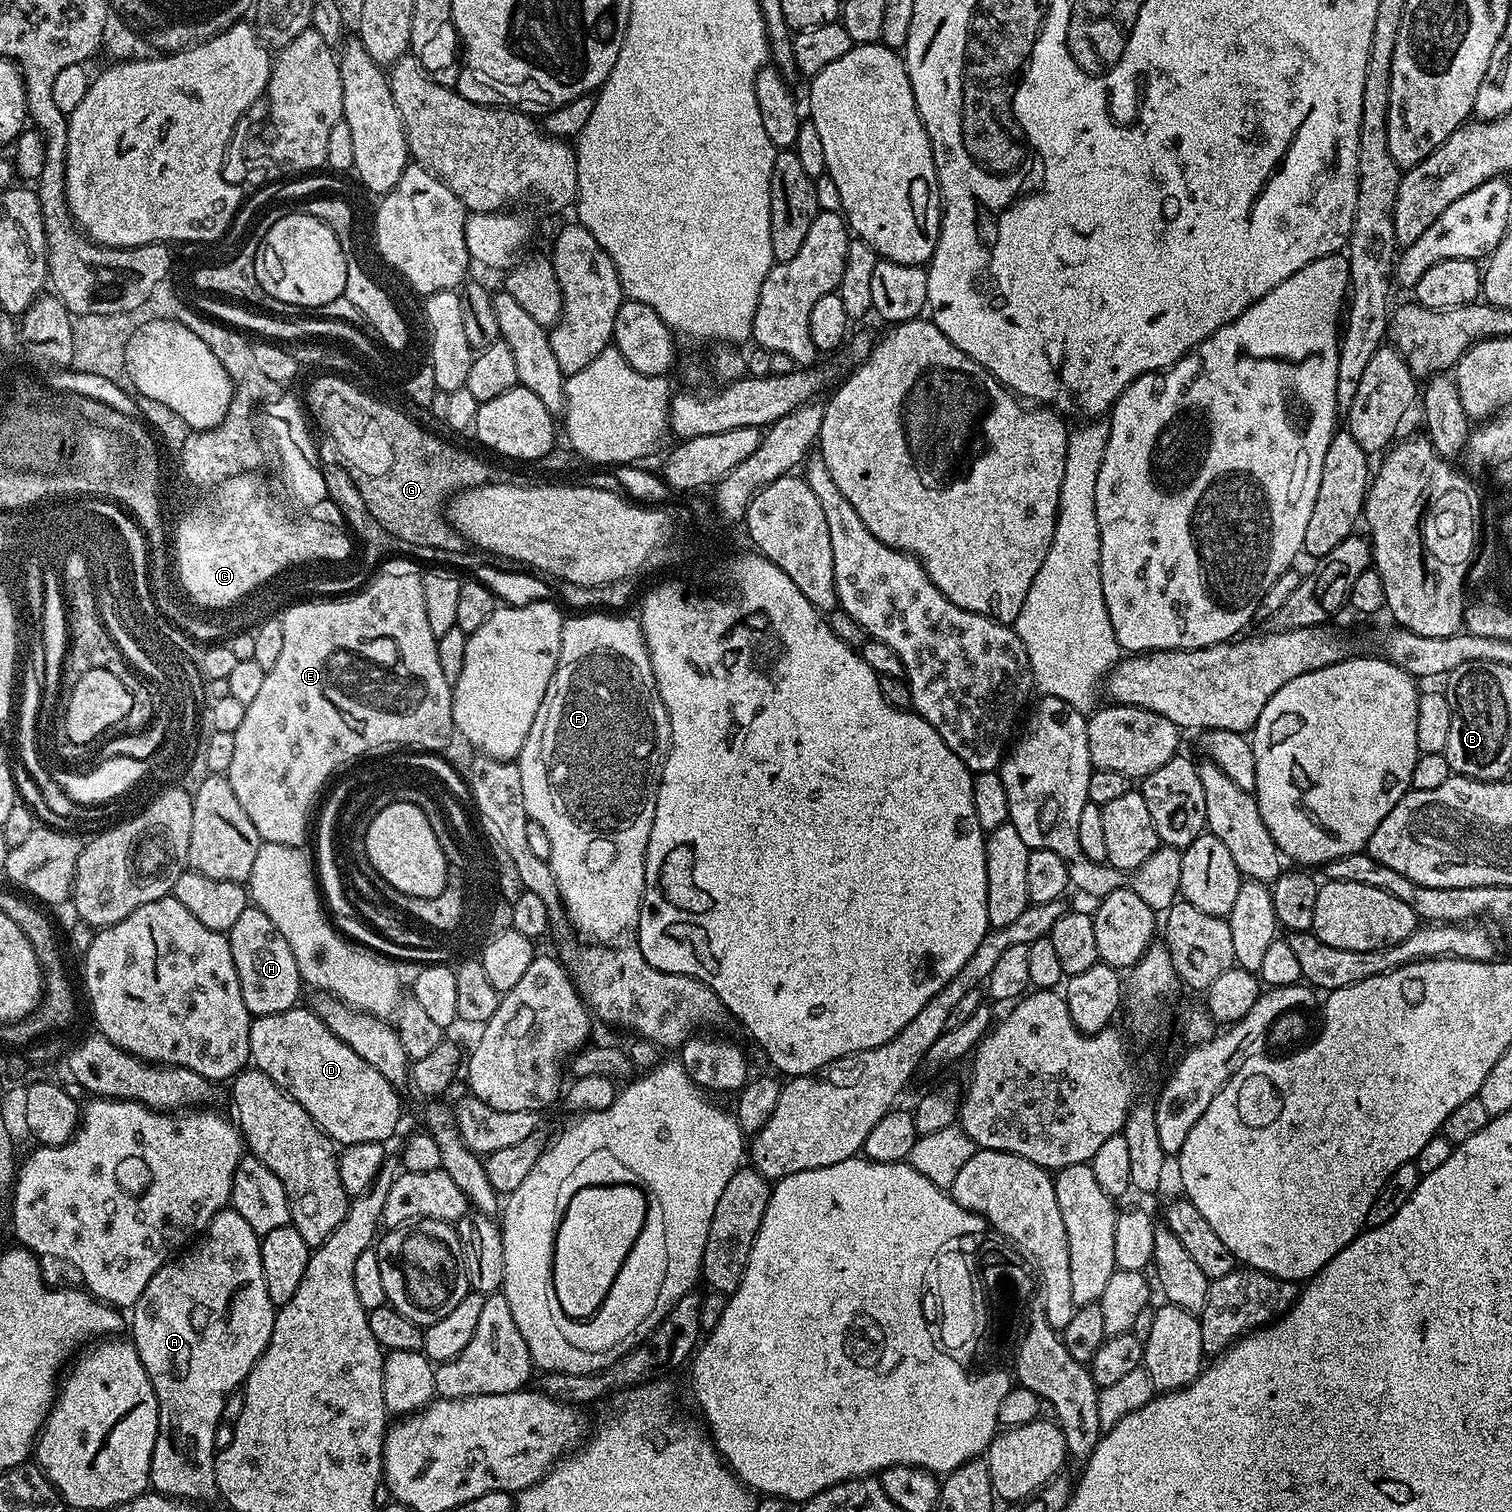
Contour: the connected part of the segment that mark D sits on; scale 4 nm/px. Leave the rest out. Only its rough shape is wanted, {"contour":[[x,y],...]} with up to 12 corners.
{"contour":[[308,1006],[258,1016],[251,1063],[337,1145],[388,1142],[400,1096]]}

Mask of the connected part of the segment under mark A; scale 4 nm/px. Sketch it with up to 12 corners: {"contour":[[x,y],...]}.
{"contour":[[230,1206],[146,1282],[151,1491],[216,1500],[215,1431],[277,1305]]}

